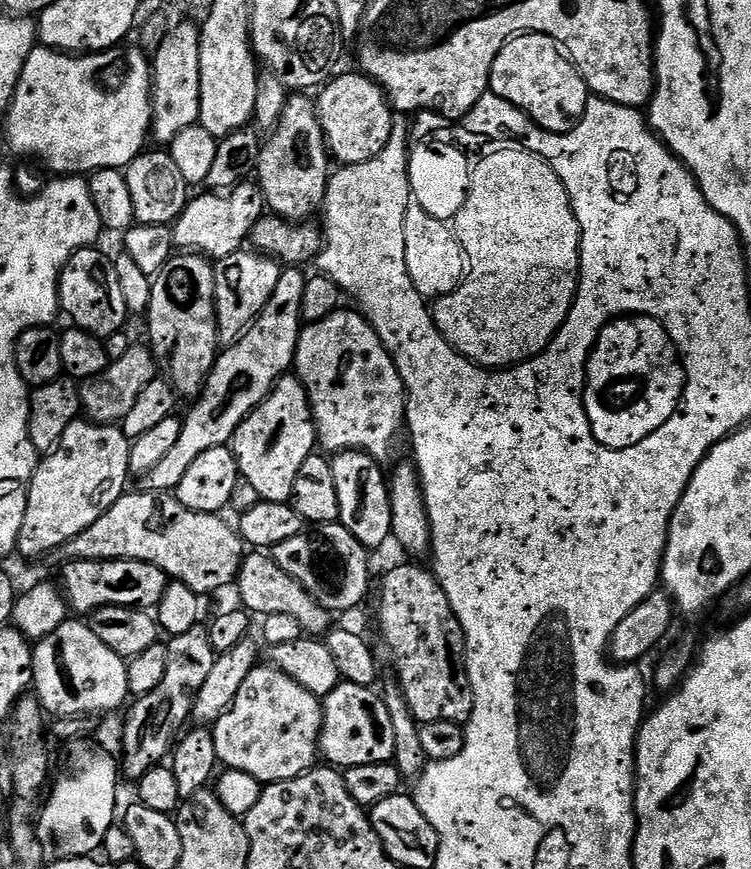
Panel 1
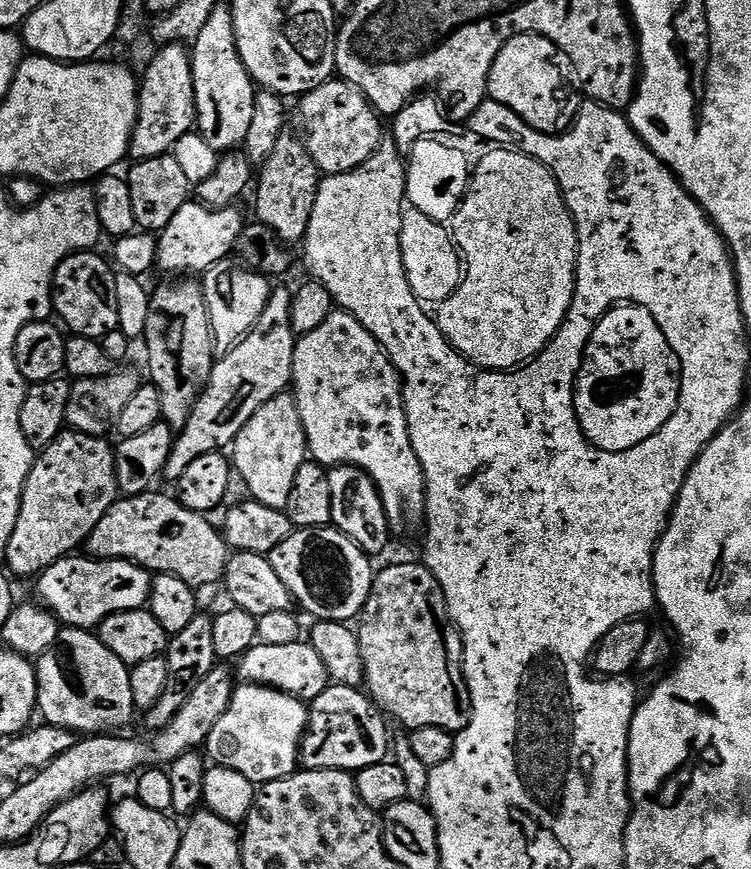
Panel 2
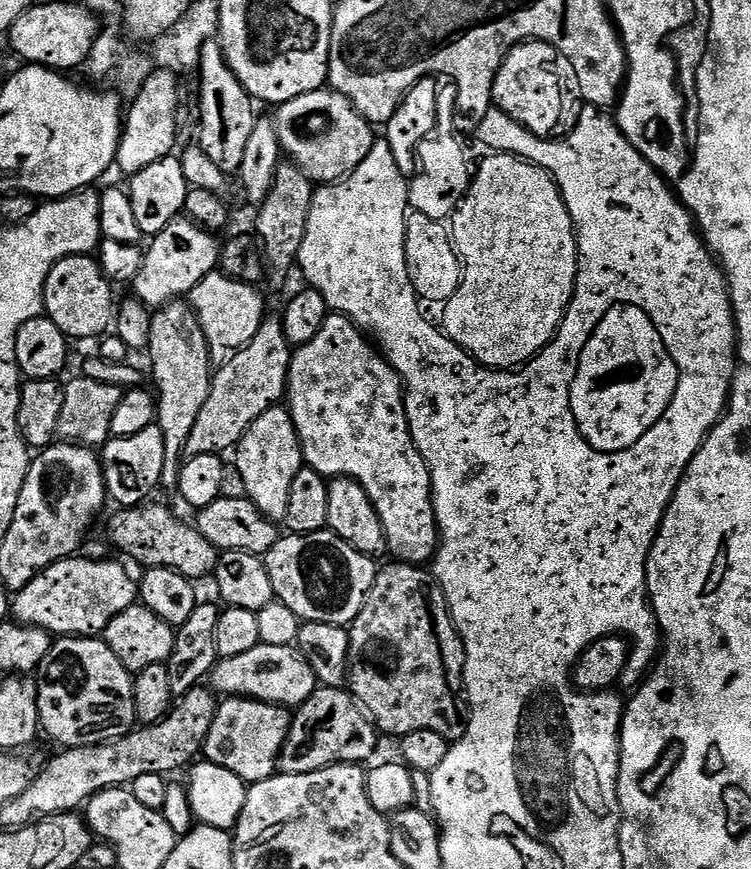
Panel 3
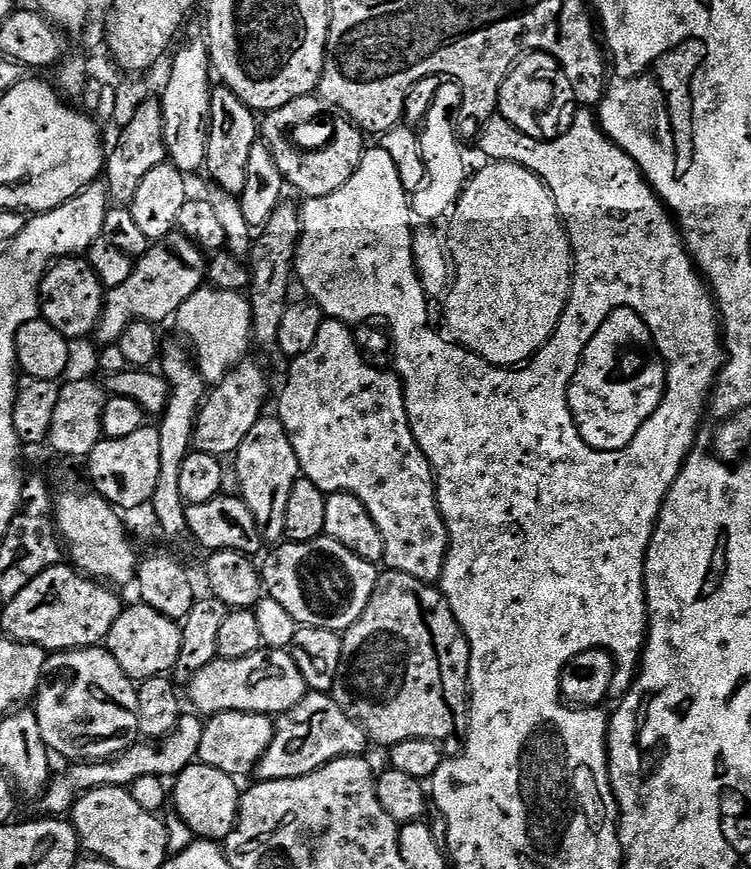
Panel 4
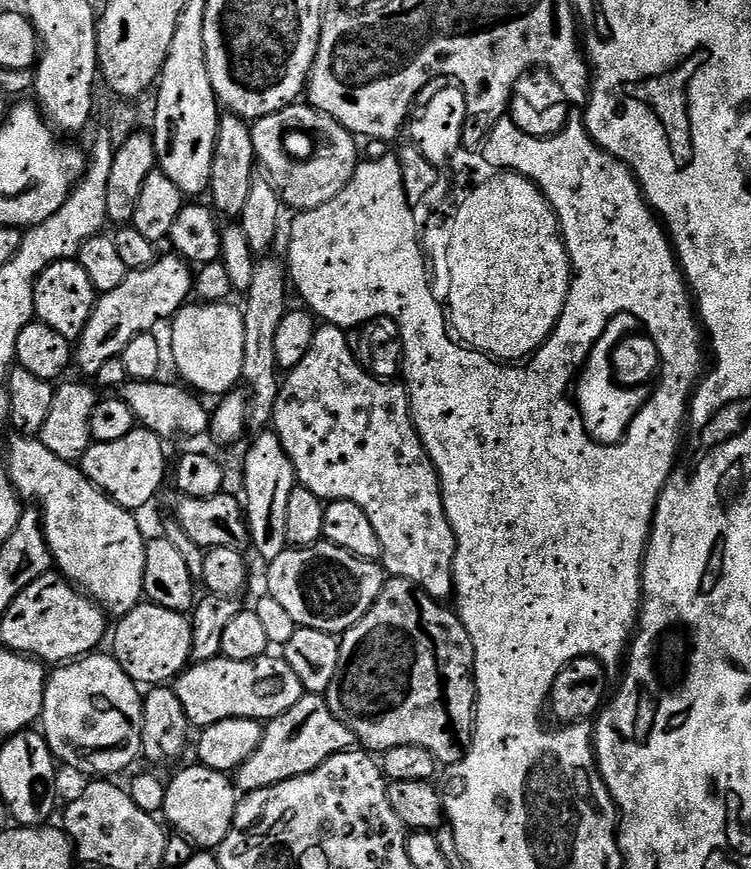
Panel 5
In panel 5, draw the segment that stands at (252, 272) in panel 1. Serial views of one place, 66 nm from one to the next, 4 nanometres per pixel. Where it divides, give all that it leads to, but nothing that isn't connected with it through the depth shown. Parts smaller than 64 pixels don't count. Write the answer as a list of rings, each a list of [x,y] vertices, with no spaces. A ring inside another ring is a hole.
[[[189,302],[172,317],[170,327],[172,360],[180,371],[179,379],[189,389],[205,397],[220,398],[243,381],[242,354],[246,350],[246,326],[244,313],[237,305],[235,308],[232,302]]]

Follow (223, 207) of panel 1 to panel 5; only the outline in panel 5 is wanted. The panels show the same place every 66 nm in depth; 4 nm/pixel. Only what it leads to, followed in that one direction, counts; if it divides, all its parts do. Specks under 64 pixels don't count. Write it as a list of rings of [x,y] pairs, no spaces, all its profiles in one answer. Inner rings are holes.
[[[175,254],[161,255],[150,266],[139,270],[129,271],[128,277],[114,290],[103,293],[97,299],[96,308],[90,314],[86,322],[86,330],[82,330],[80,339],[74,348],[74,364],[85,372],[85,377],[94,378],[98,370],[102,370],[105,362],[110,362],[110,358],[121,356],[130,346],[130,342],[136,336],[142,335],[143,332],[152,332],[155,324],[171,321],[172,317],[189,303],[190,297],[194,292],[194,272],[188,261]]]

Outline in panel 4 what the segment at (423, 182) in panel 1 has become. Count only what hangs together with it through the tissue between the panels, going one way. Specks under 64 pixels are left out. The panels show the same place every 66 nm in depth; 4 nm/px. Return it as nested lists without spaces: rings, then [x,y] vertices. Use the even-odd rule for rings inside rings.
[[[444,80],[434,96],[432,106],[423,120],[418,134],[418,153],[425,166],[425,180],[411,197],[413,215],[424,222],[434,222],[444,217],[455,207],[468,180],[464,156],[460,150],[461,143],[457,126],[460,112],[464,107],[464,91],[459,83]]]

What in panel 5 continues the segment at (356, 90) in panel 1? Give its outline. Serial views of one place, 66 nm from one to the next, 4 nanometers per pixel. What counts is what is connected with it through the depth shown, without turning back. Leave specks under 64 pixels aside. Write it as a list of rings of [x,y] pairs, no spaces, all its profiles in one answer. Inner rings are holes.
[[[307,102],[290,104],[274,114],[263,116],[251,125],[251,130],[259,167],[276,185],[280,199],[287,207],[289,204],[295,210],[309,212],[311,208],[338,198],[338,194],[342,194],[342,190],[356,172],[357,137],[344,129],[337,120],[330,118],[330,114],[319,112]],[[287,132],[317,132],[324,139],[324,145],[309,160],[295,160],[284,145],[284,135]]]

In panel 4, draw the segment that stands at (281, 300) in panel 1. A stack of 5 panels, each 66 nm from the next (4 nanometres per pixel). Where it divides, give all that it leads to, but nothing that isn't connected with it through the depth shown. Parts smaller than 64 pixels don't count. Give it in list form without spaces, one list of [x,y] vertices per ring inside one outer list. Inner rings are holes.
[[[241,362],[237,368],[226,374],[222,383],[215,385],[207,393],[204,403],[200,406],[200,416],[196,419],[195,451],[221,458],[231,457],[242,446],[246,434],[250,434],[250,430],[254,430],[256,423],[265,415],[264,403],[268,400],[268,376],[258,365],[248,363]]]

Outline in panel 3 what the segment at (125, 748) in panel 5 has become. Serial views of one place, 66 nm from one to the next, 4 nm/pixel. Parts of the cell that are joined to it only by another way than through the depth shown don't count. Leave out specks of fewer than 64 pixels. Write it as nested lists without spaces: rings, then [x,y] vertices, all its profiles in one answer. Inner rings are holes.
[[[62,636],[53,643],[50,654],[40,663],[38,679],[36,680],[36,693],[38,694],[38,710],[40,711],[40,726],[43,735],[49,736],[54,743],[60,744],[61,749],[81,748],[91,744],[105,744],[108,740],[120,740],[137,727],[136,711],[134,710],[134,690],[132,689],[133,673],[127,672],[122,666],[120,659],[110,650],[110,646],[104,643],[103,639],[90,636]]]

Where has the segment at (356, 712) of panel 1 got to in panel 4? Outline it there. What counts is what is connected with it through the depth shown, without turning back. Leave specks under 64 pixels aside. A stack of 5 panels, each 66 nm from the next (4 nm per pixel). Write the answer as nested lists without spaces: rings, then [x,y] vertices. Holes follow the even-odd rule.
[[[309,691],[307,696],[275,721],[276,736],[258,765],[261,781],[302,778],[343,756],[364,756],[370,747],[364,727],[327,692]]]

